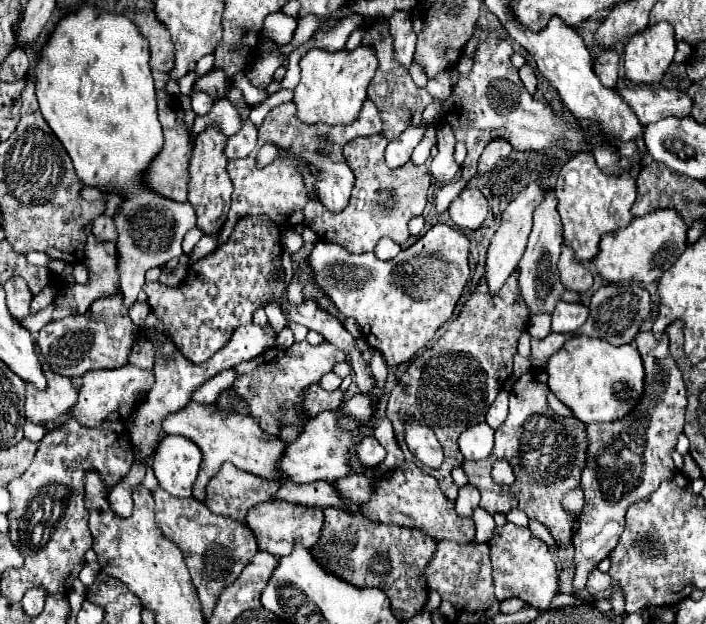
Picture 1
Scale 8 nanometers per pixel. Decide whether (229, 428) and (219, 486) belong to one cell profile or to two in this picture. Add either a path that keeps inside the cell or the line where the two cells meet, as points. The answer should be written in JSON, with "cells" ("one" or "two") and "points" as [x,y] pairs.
{"cells":"two","points":[[204,503],[207,484],[219,473],[224,463],[234,464],[237,468],[250,472],[256,477],[278,482]]}

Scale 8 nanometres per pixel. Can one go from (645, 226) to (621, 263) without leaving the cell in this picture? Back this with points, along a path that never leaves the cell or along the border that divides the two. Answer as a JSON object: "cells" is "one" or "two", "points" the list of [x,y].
{"cells":"one","points":[[637,230],[632,257]]}

